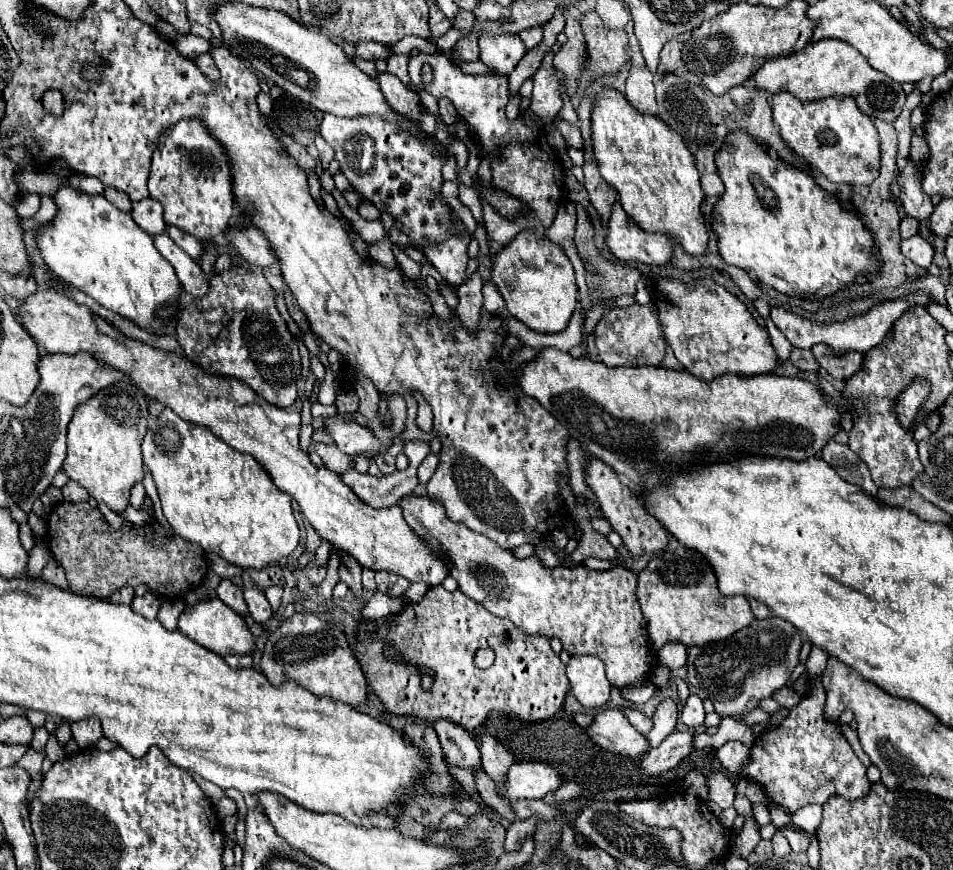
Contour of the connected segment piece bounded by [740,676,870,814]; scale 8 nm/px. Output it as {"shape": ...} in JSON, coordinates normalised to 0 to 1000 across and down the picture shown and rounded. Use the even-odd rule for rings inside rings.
{"shape":[[[856,777],[852,782],[852,795],[850,800],[842,802],[839,809],[835,809],[829,821],[823,825],[823,830],[816,837],[810,837],[802,844],[797,844],[791,851],[791,857],[787,862],[787,876],[789,878],[781,878],[781,883],[776,885],[776,894],[785,894],[795,899],[806,920],[812,924],[823,926],[829,936],[835,933],[837,929],[846,926],[846,924],[865,924],[873,913],[879,913],[884,917],[890,920],[900,920],[905,915],[911,913],[913,908],[913,899],[909,894],[909,880],[900,874],[900,869],[896,867],[896,862],[892,860],[892,855],[888,853],[888,848],[884,846],[881,837],[877,832],[869,832],[865,828],[865,791],[860,786],[860,779]]]}

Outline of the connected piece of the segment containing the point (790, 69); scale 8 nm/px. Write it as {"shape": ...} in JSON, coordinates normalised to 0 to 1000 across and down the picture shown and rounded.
{"shape":[[[881,46],[850,48],[835,62],[806,69],[802,76],[797,76],[797,80],[793,80],[793,85],[789,85],[787,92],[795,106],[829,106],[844,117],[869,113],[875,108],[894,110],[907,131],[911,131],[915,138],[923,136],[930,140],[938,140],[942,136],[951,115],[951,108],[942,94],[917,80],[896,53]]]}

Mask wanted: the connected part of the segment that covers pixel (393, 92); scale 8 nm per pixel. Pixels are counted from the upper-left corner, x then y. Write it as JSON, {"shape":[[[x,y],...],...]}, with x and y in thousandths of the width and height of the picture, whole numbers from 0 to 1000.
{"shape":[[[401,83],[395,87],[395,94],[399,99],[399,103],[403,103],[403,115],[407,117],[407,122],[411,122],[411,126],[416,126],[422,133],[428,136],[437,136],[441,120],[439,120],[439,110],[434,106],[430,106],[420,90]]]}

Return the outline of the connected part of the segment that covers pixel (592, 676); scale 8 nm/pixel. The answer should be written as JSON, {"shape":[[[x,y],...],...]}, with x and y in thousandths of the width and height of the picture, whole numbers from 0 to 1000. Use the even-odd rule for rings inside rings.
{"shape":[[[621,752],[600,754],[594,775],[600,789],[600,798],[613,814],[632,814],[640,805],[640,784],[636,779],[634,761]]]}

